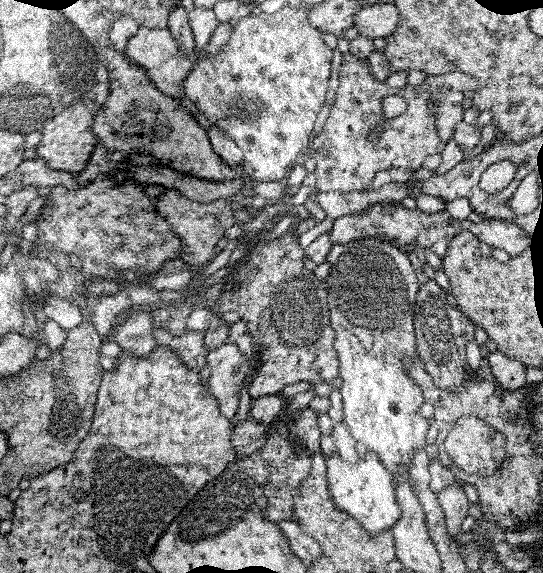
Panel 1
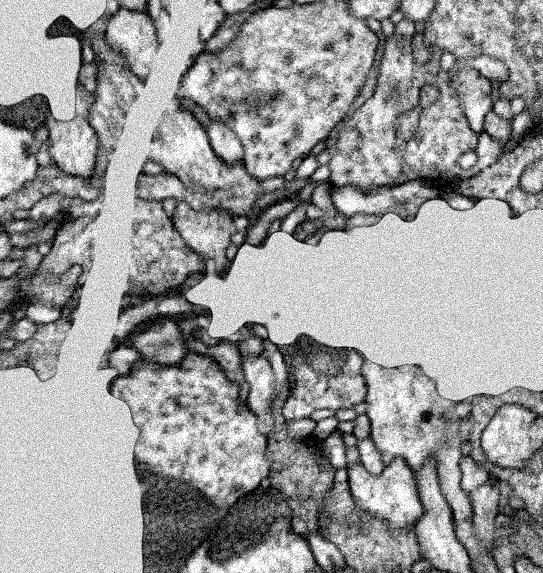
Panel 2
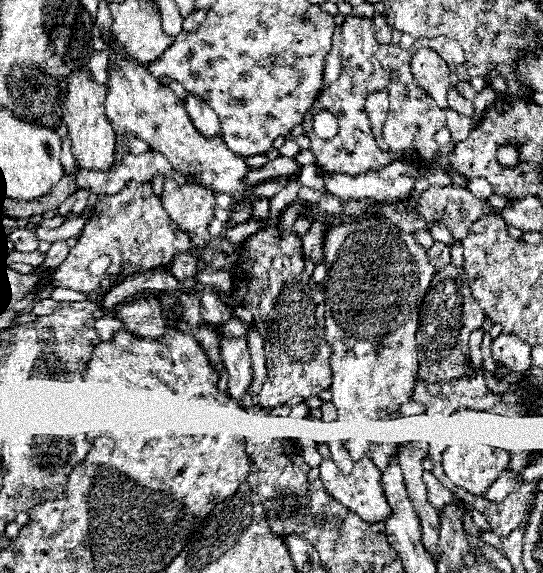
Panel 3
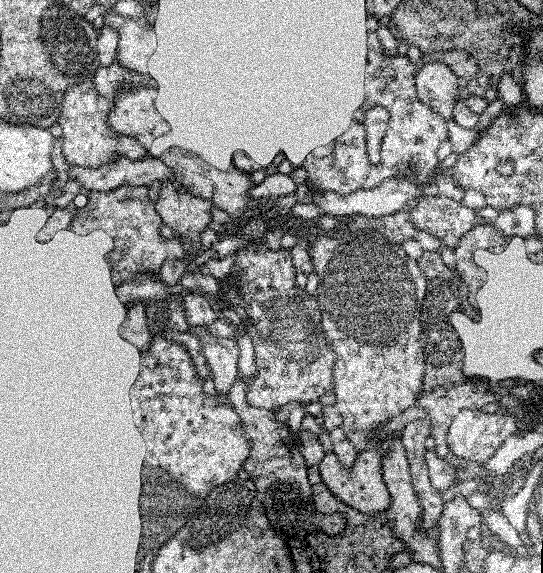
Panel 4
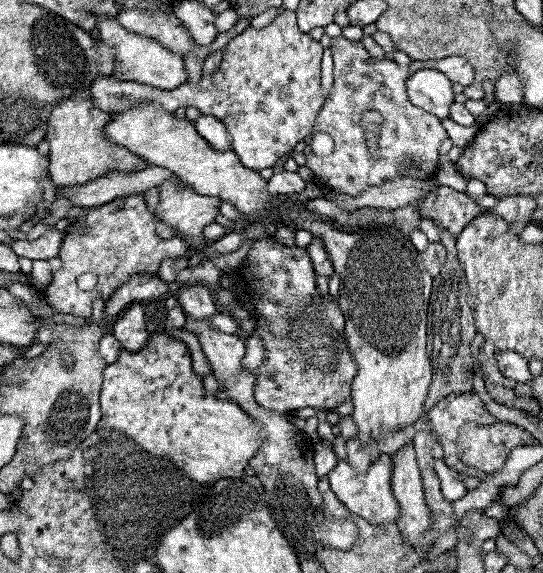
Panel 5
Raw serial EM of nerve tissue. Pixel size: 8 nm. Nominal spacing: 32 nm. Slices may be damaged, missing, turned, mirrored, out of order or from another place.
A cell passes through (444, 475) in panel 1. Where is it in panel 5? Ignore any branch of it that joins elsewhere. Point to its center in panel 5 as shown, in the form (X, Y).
(452, 485)

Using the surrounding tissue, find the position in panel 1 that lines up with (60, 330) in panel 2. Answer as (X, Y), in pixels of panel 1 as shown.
(87, 335)

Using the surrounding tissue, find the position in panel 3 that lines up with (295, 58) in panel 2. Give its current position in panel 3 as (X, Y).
(256, 40)

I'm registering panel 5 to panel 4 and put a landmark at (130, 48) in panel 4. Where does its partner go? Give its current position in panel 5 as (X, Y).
(131, 61)

